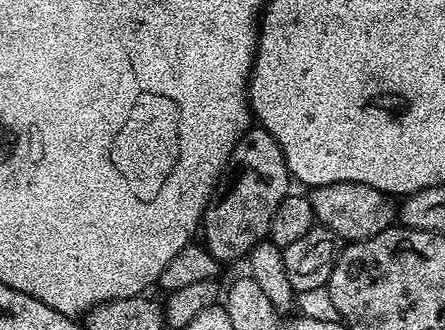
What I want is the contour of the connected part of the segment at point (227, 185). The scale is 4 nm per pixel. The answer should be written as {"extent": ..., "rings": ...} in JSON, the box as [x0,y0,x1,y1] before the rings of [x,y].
{"extent":[202,125,290,265],"rings":[[[259,125],[249,126],[248,130],[240,136],[228,158],[223,176],[217,186],[216,193],[208,202],[202,220],[202,246],[221,264],[227,265],[231,259],[243,260],[255,243],[268,239],[270,221],[274,217],[274,209],[290,193],[290,176],[288,166],[284,160],[282,149],[278,141],[268,131]]]}

